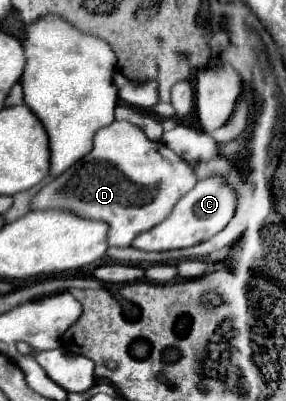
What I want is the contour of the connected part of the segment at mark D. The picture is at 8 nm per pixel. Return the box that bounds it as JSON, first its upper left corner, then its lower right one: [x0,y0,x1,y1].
[32,121,198,247]

